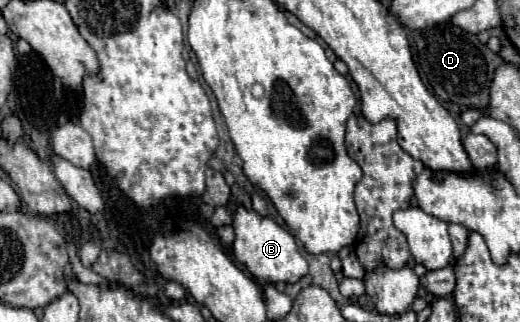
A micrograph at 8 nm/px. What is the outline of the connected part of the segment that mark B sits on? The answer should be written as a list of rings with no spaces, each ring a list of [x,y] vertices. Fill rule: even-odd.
[[[239,206],[233,218],[233,228],[235,228],[233,254],[259,282],[293,284],[307,274],[307,262],[299,254],[295,238],[291,236],[289,230],[281,228],[273,218],[263,218],[255,210],[245,210],[243,206]]]

